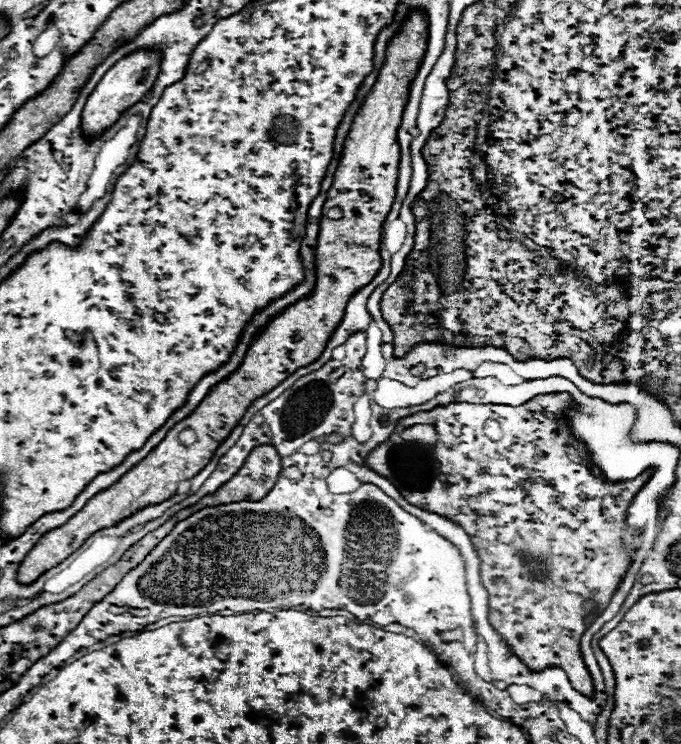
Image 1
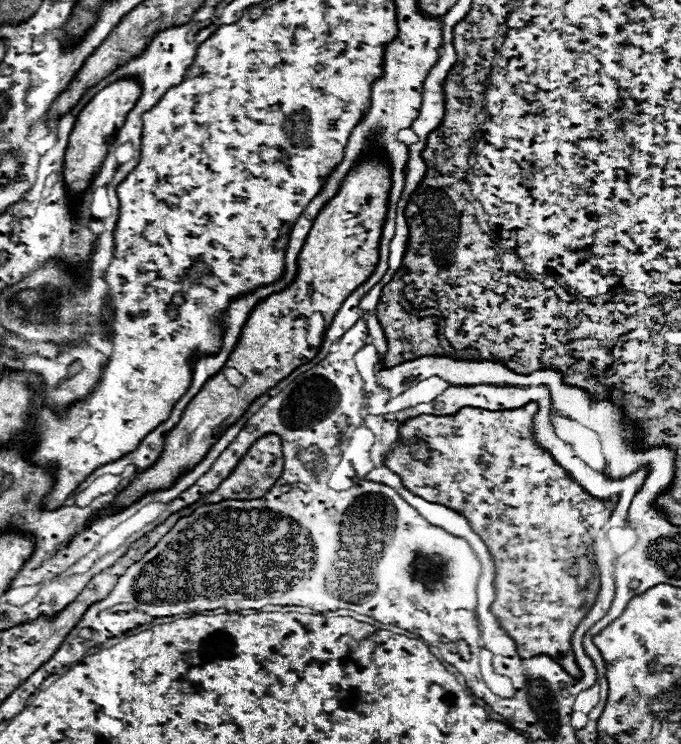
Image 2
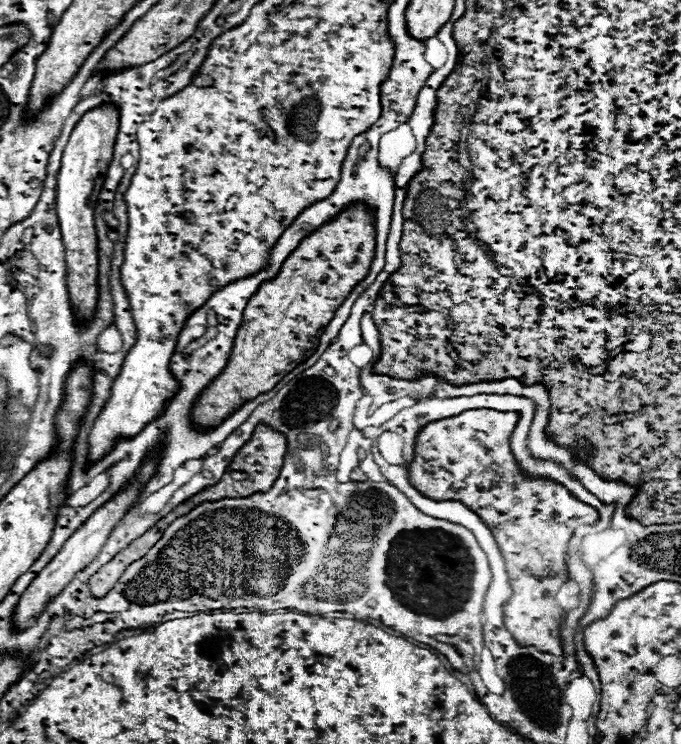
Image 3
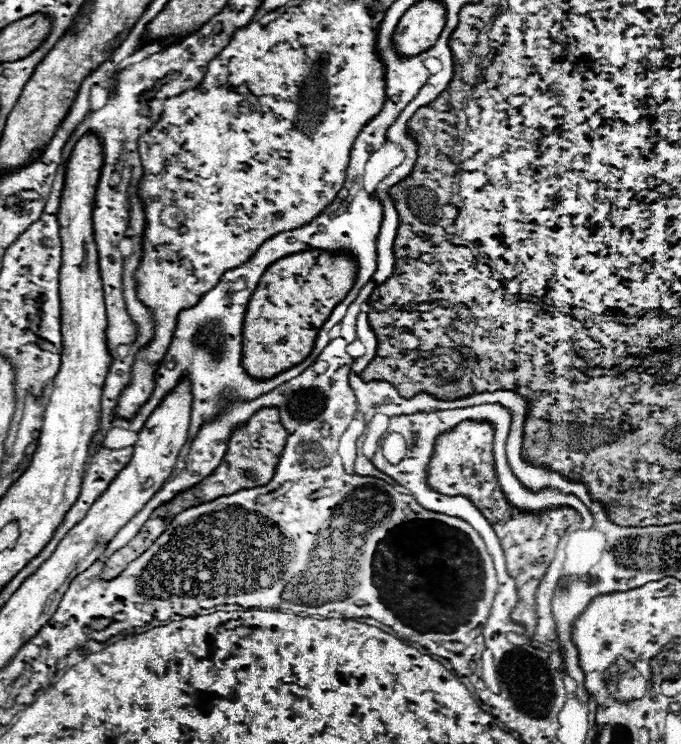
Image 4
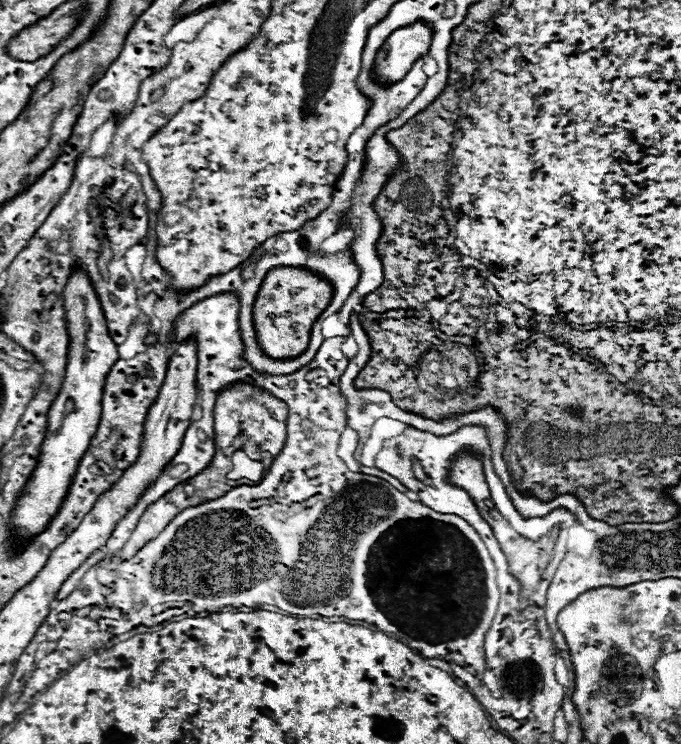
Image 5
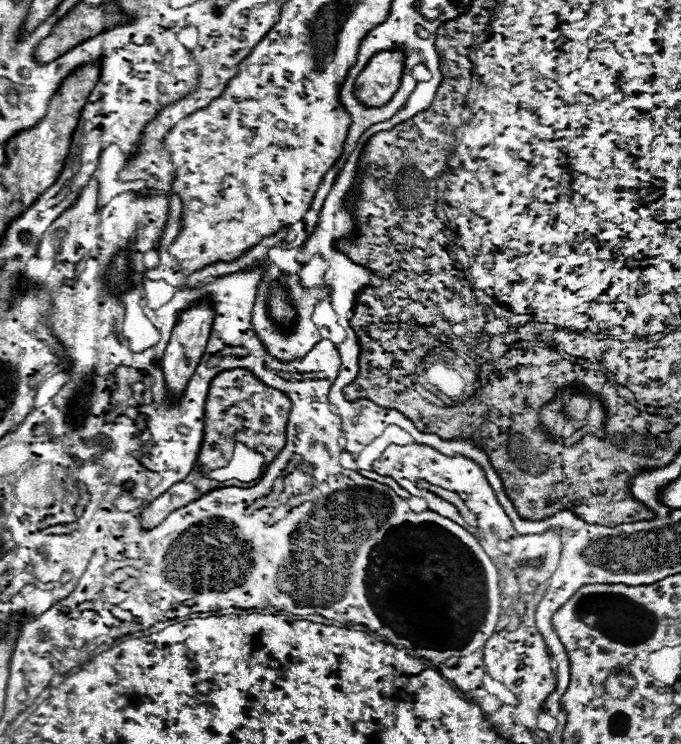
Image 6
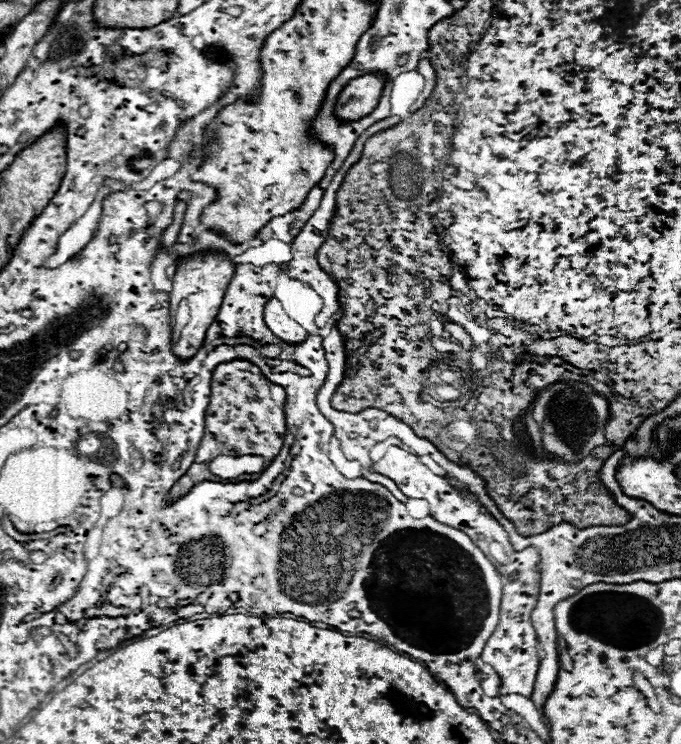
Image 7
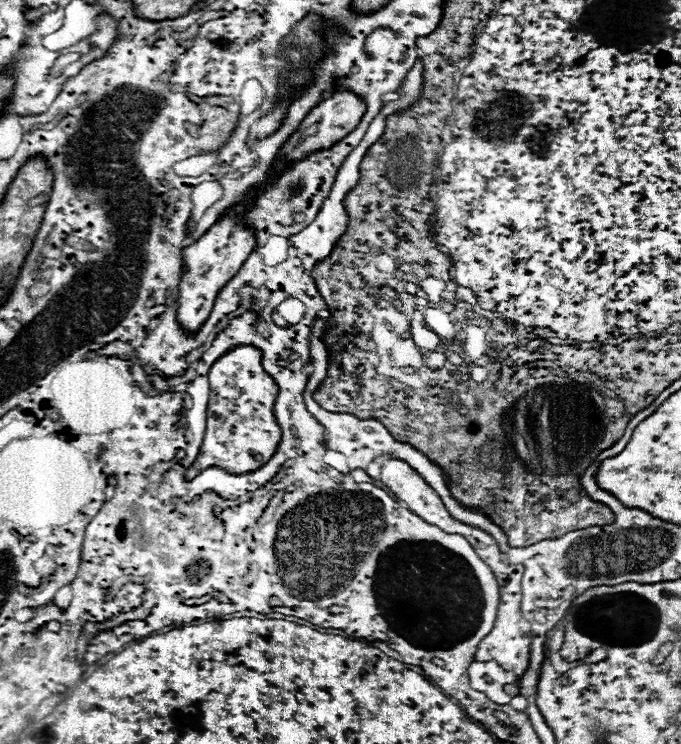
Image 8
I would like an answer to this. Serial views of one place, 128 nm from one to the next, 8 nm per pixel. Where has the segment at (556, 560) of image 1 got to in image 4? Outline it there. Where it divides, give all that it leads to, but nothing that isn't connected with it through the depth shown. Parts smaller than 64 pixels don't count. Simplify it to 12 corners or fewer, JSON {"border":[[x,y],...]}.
{"border":[[486,422],[436,440],[428,486],[468,496],[492,524],[516,580],[512,620],[536,628],[536,588],[580,516],[524,516],[496,480]]}

